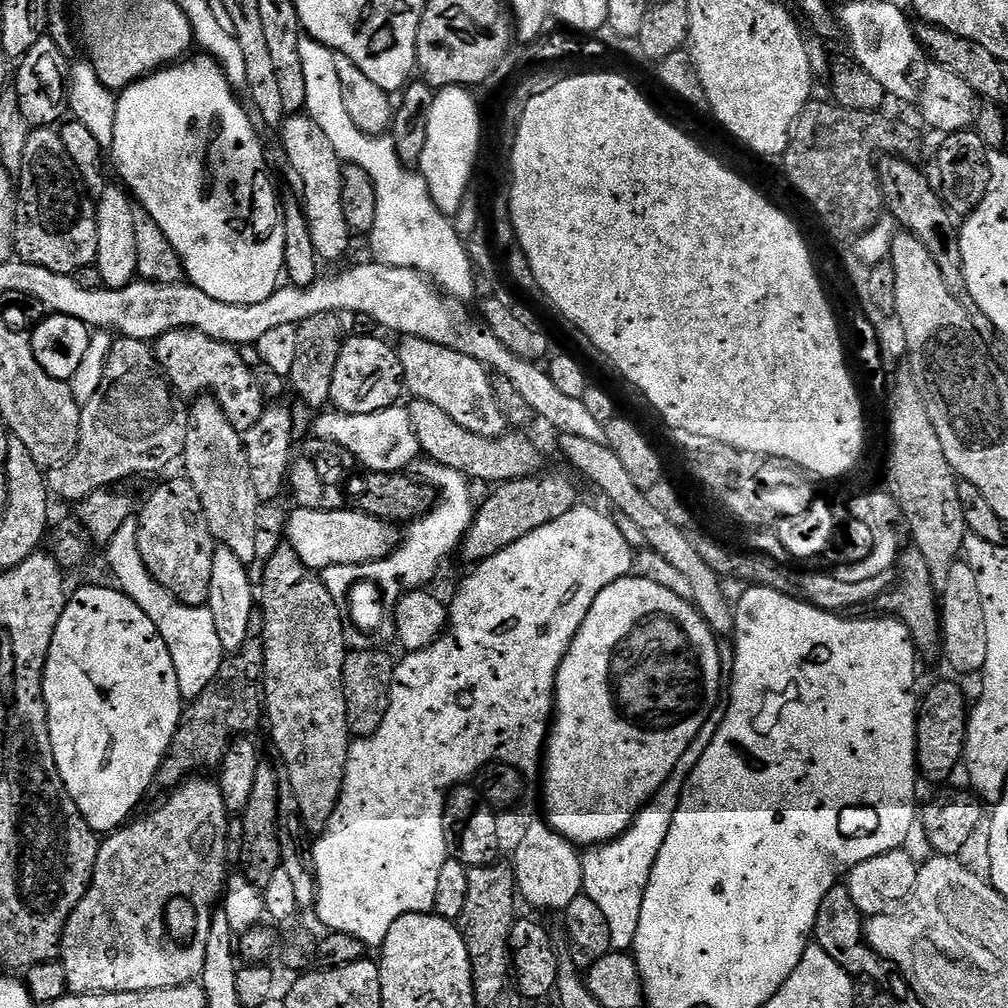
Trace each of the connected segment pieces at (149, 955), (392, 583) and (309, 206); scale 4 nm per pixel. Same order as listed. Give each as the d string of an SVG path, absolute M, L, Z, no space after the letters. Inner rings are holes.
M189 779L175 789L165 799L169 800L165 802L164 808L154 809L141 820L133 819L125 823L101 843L92 880L88 883L82 902L78 902L78 906L70 914L64 927L64 938L60 941L58 960L64 966L69 993L158 990L166 986L190 984L199 977L206 958L206 942L201 937L210 934L212 913L230 876L230 813L224 805L219 783L215 779L196 779ZM172 900L184 903L184 932L188 936L168 936L164 915ZM196 927L200 927L201 937L192 936Z
M424 462L418 473L421 481L431 484L438 490L438 499L433 505L431 511L425 513L419 519L414 519L407 525L408 533L405 534L404 540L399 541L398 546L386 558L370 562L367 566L363 564L343 564L342 566L332 566L321 571L320 577L323 583L328 588L330 594L339 603L345 603L350 594L351 589L361 581L374 581L380 579L380 584L384 584L384 588L388 588L386 598L390 602L395 602L400 599L396 592L402 596L406 592L414 592L423 589L436 575L440 572L440 567L444 564L444 559L447 558L451 552L455 553L460 545L464 542L464 535L468 533L468 527L472 524L472 517L476 514L477 505L472 504L472 488L469 477L463 476L461 472L450 470L441 464L434 464L431 462Z
M306 114L289 115L279 129L278 140L285 146L294 176L300 179L304 187L304 217L308 219L310 238L314 242L317 257L321 261L342 259L348 252L350 231L342 206L343 170L340 155L334 146L330 146L330 138L326 138L318 122Z

